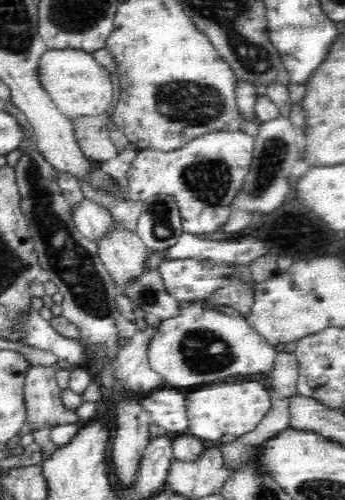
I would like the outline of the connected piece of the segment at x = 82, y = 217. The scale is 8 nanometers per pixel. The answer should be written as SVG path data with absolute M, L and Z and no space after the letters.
M84 197L75 204L73 220L85 237L96 242L96 238L111 226L113 216L97 201Z

